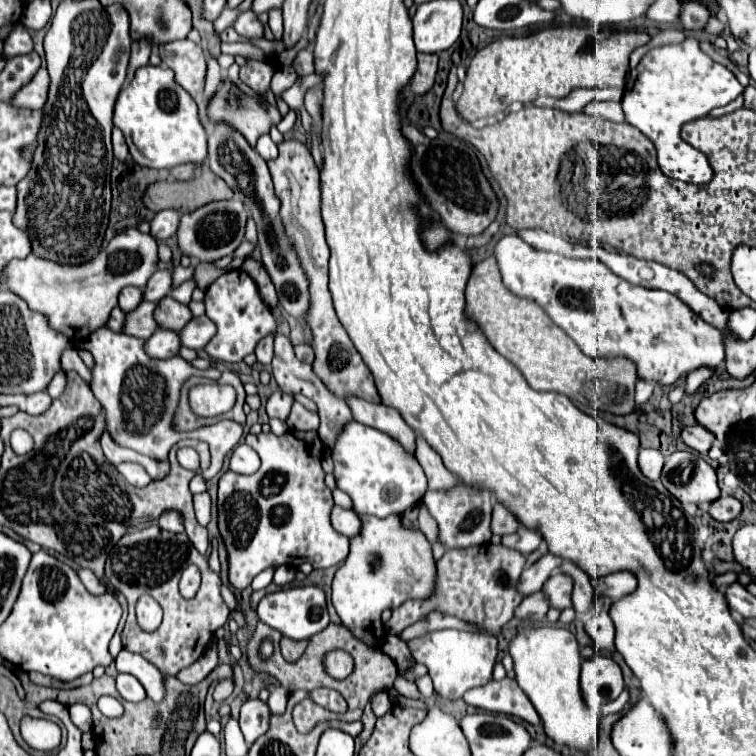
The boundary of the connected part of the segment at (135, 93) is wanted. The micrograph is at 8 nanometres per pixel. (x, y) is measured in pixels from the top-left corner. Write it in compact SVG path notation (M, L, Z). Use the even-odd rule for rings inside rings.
M143 65L135 77L123 85L113 107L113 123L125 135L131 157L153 169L171 169L193 163L197 169L207 159L207 133L199 121L197 103L175 81L175 73L165 65Z

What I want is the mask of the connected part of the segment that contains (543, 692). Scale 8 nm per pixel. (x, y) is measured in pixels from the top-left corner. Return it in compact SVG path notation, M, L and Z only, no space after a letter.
M557 625L519 629L519 633L511 639L509 653L515 661L517 683L539 713L547 737L551 737L557 745L571 747L579 753L595 753L599 723L587 711L587 705L581 697L581 655L575 635Z

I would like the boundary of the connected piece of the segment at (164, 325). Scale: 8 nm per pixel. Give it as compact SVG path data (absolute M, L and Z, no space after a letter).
M171 295L163 297L157 303L155 309L155 321L161 329L171 329L171 331L181 331L185 327L185 323L191 319L191 311L187 305L177 303Z

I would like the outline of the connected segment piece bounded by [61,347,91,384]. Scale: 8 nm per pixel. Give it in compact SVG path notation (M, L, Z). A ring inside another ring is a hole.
M67 348L61 355L61 367L64 371L76 371L87 383L91 381L91 371L83 363L81 357L77 353L77 349Z

